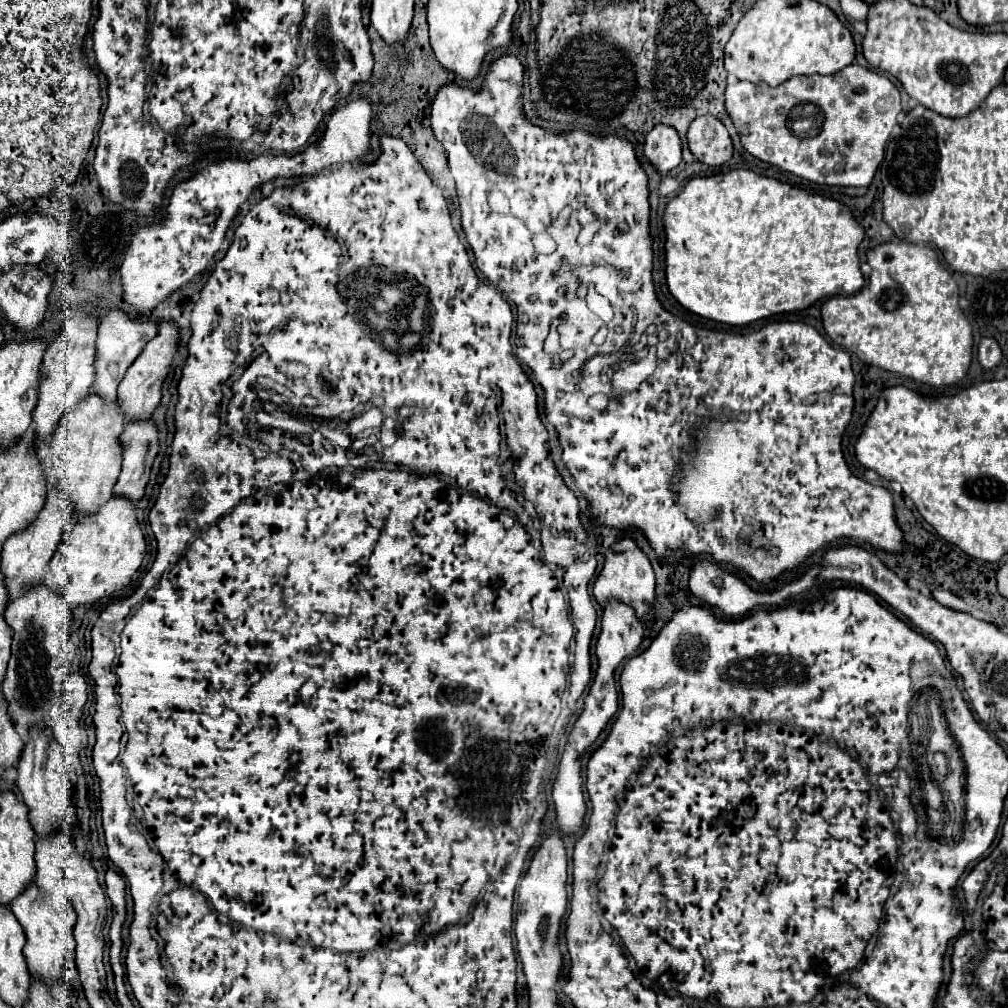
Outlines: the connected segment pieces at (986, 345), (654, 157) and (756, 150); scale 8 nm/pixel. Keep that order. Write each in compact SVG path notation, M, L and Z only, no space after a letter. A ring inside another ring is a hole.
M983 337L977 347L977 359L983 369L993 369L1001 361L1001 349L993 337Z
M655 125L643 143L643 157L657 173L667 173L681 163L681 139L669 125Z
M849 65L833 75L797 75L779 87L737 81L725 89L725 109L739 133L741 145L759 161L775 165L817 185L867 187L883 161L885 143L891 129L897 125L901 95L885 75L859 65Z

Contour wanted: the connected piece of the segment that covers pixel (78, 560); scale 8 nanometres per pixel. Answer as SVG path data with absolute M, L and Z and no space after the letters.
M113 495L93 517L81 517L73 529L61 539L49 569L57 587L63 591L71 609L83 603L95 603L129 585L131 575L139 569L145 557L145 539L135 519L135 505Z

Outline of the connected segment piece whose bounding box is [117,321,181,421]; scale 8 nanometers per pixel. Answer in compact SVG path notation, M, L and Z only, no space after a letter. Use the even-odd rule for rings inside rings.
M165 321L159 325L159 333L153 341L147 343L147 347L141 351L141 355L133 361L133 365L127 369L123 381L119 383L117 399L121 403L121 409L125 413L125 419L133 417L149 417L159 401L161 401L161 385L169 373L169 367L177 355L177 345L179 345L179 327L175 321Z

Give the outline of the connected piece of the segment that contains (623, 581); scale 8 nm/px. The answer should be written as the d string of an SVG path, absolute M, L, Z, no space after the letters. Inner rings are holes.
M631 537L619 539L605 553L605 563L603 563L599 577L593 583L593 593L601 605L609 597L615 597L615 599L631 605L635 609L637 617L643 617L645 613L649 613L649 609L653 607L653 599L655 599L655 573L649 563L649 557L637 547L637 543Z

